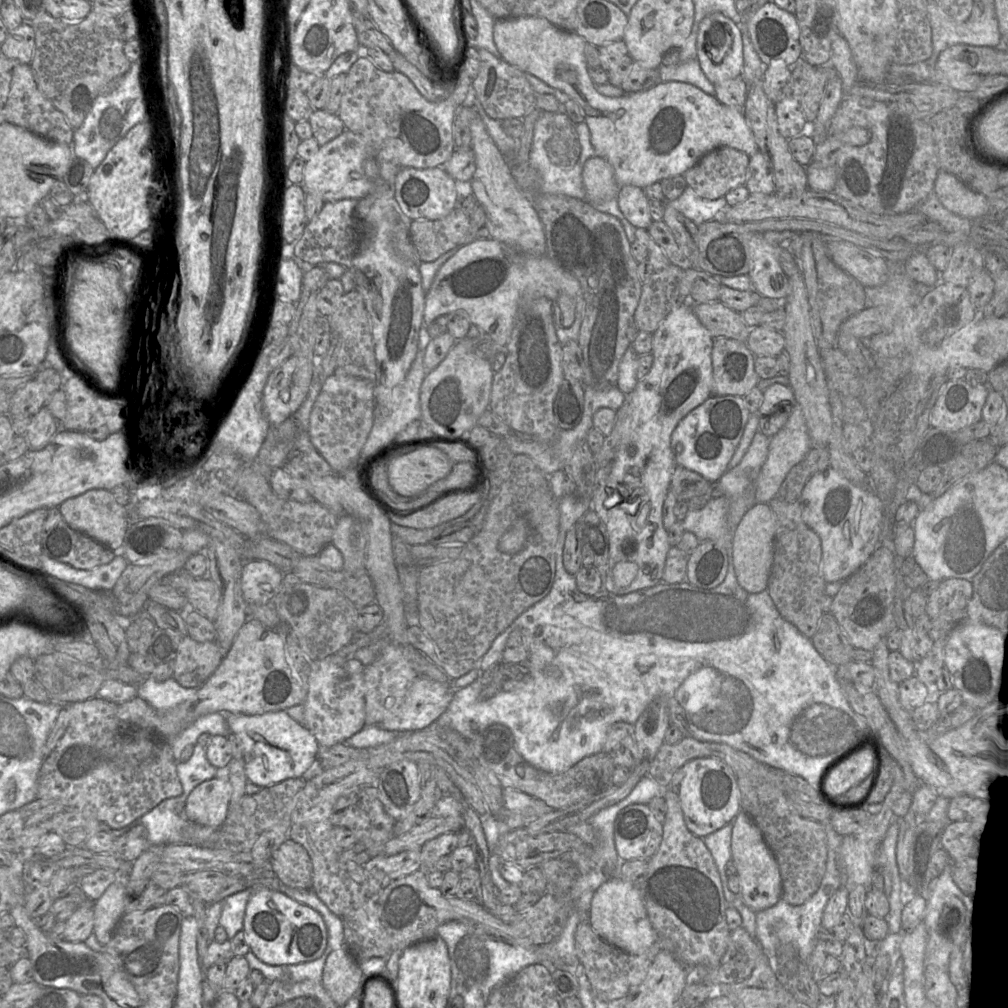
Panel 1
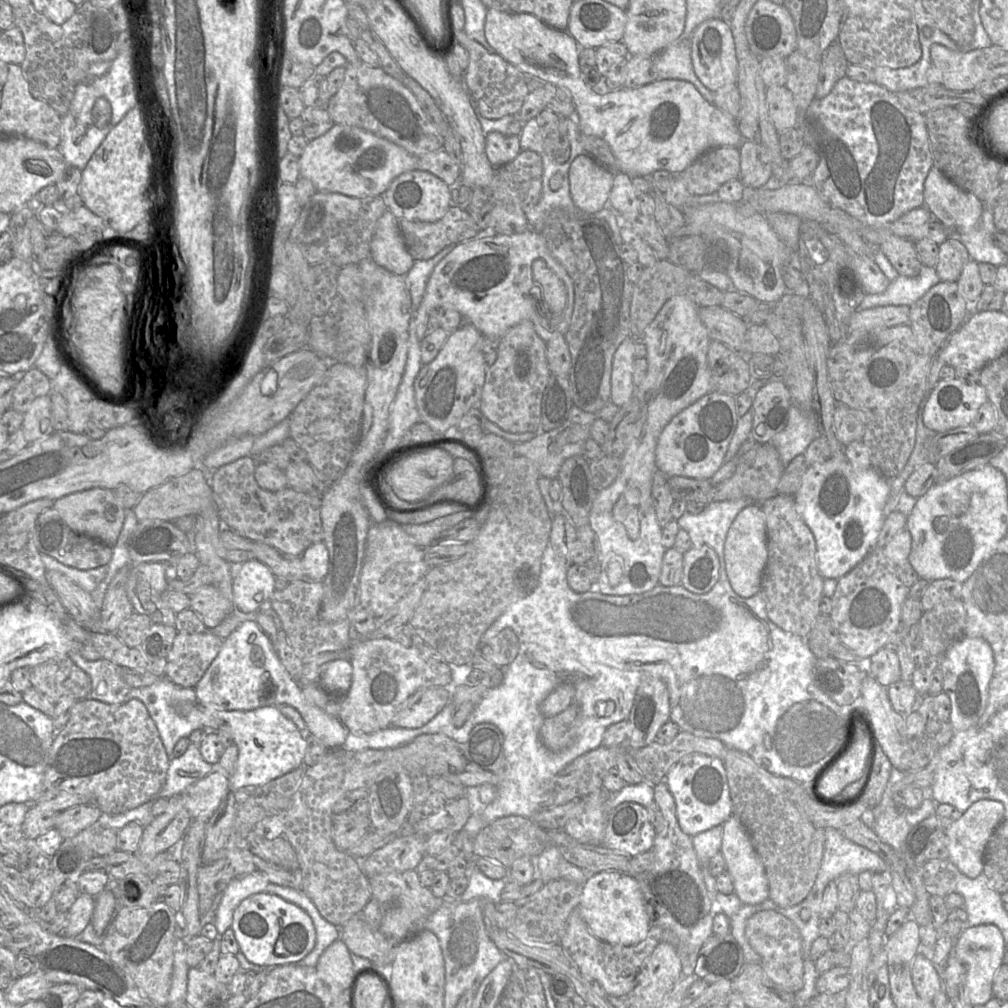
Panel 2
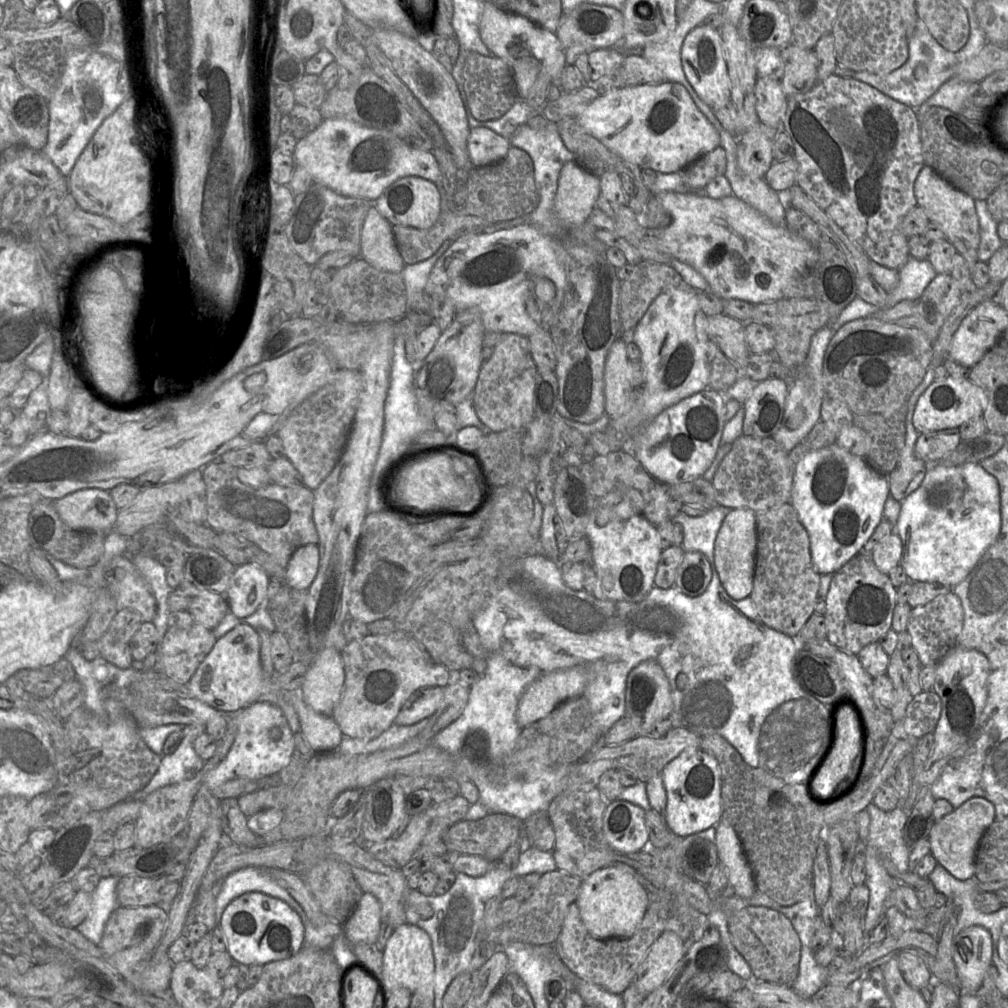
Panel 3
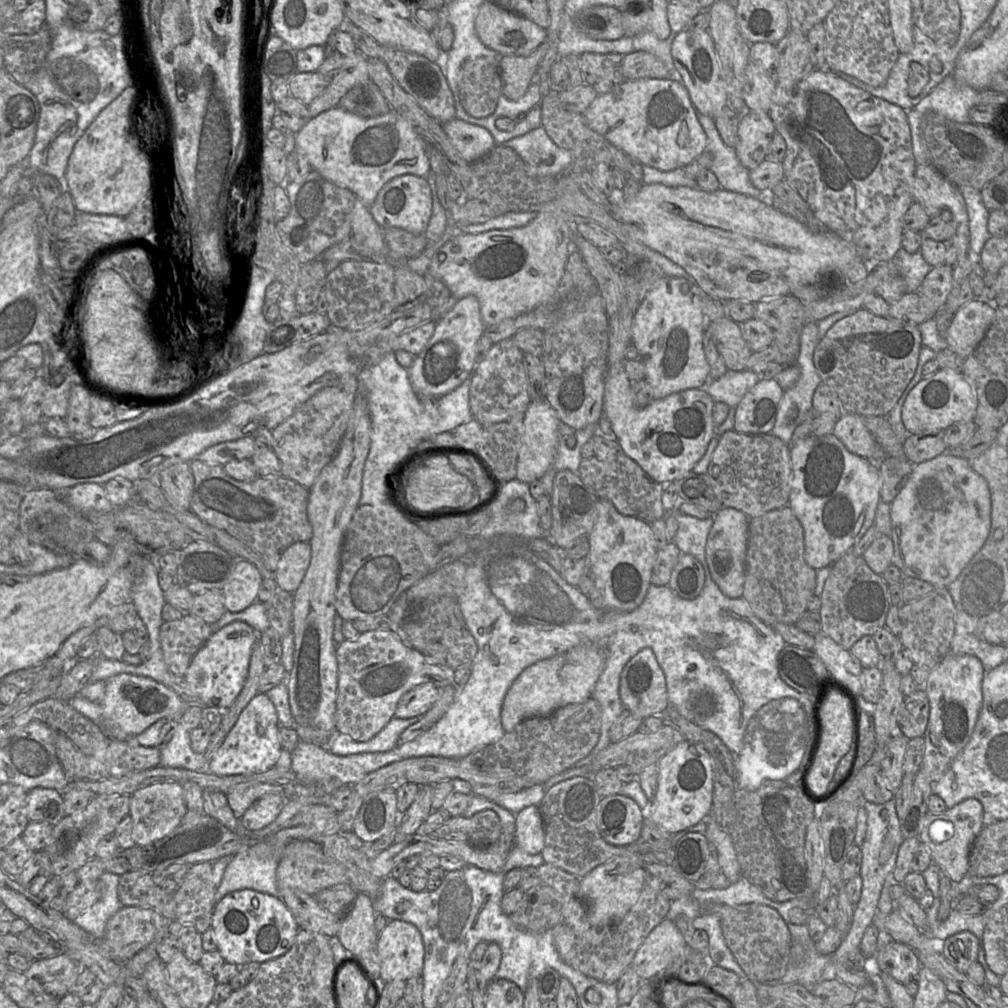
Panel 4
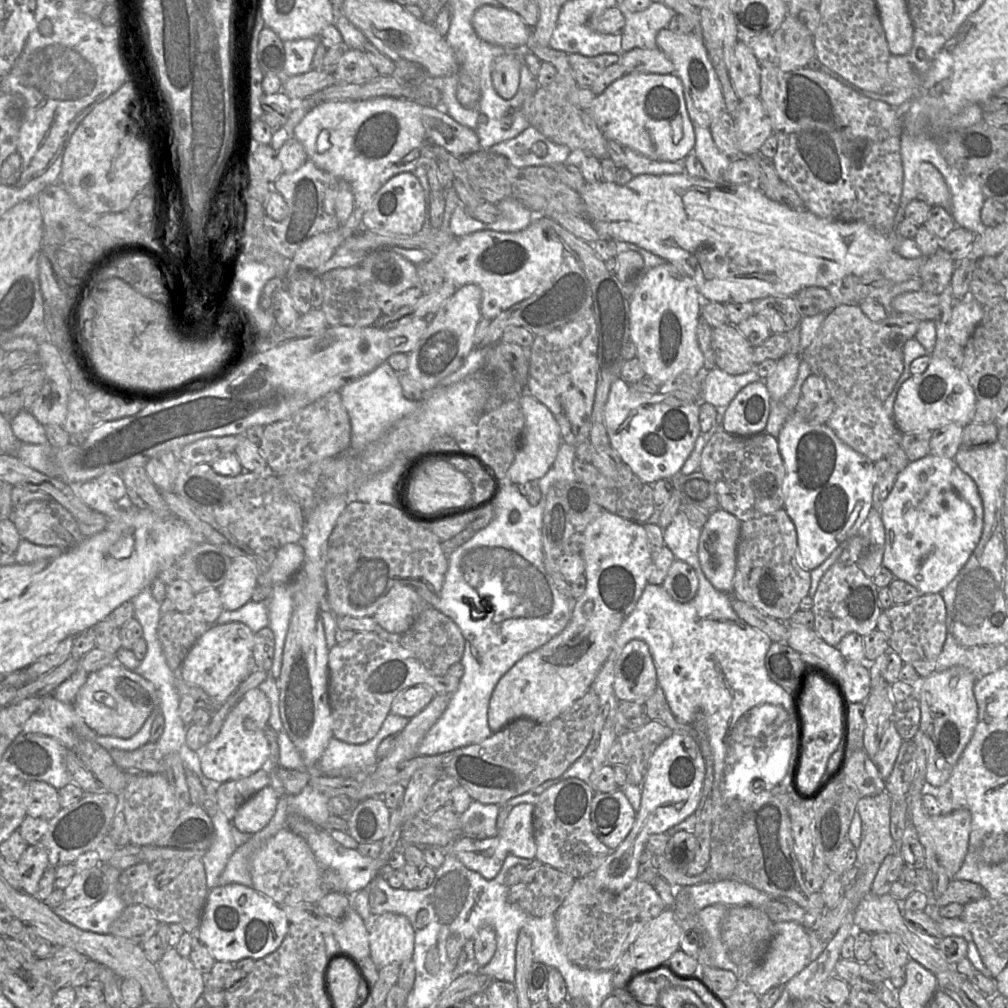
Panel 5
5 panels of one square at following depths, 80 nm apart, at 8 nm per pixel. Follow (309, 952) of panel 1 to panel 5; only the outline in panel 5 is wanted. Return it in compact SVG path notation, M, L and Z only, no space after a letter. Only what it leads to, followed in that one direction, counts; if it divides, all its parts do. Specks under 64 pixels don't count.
M218 885L208 892L198 937L216 961L236 963L244 958L259 960L276 951L286 937L289 926L283 908L253 887Z

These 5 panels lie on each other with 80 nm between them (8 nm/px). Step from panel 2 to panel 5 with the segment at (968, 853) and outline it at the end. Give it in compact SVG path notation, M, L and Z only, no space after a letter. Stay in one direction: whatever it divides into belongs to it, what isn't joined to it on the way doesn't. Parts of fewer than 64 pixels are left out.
M960 809L937 816L928 814L926 821L916 827L925 856L933 856L950 879L959 871L966 857L971 822L971 813Z

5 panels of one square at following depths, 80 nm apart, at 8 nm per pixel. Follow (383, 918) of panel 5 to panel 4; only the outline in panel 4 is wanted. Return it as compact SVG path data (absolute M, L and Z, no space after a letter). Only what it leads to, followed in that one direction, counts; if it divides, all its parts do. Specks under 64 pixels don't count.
M389 920L378 934L375 950L384 983L422 976L424 943L418 928L402 920Z

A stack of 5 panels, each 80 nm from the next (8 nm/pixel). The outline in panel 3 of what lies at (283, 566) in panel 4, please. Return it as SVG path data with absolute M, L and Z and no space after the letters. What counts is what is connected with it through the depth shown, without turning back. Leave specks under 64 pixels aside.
M318 544L297 548L285 567L283 582L293 588L307 590L317 574L319 559Z

